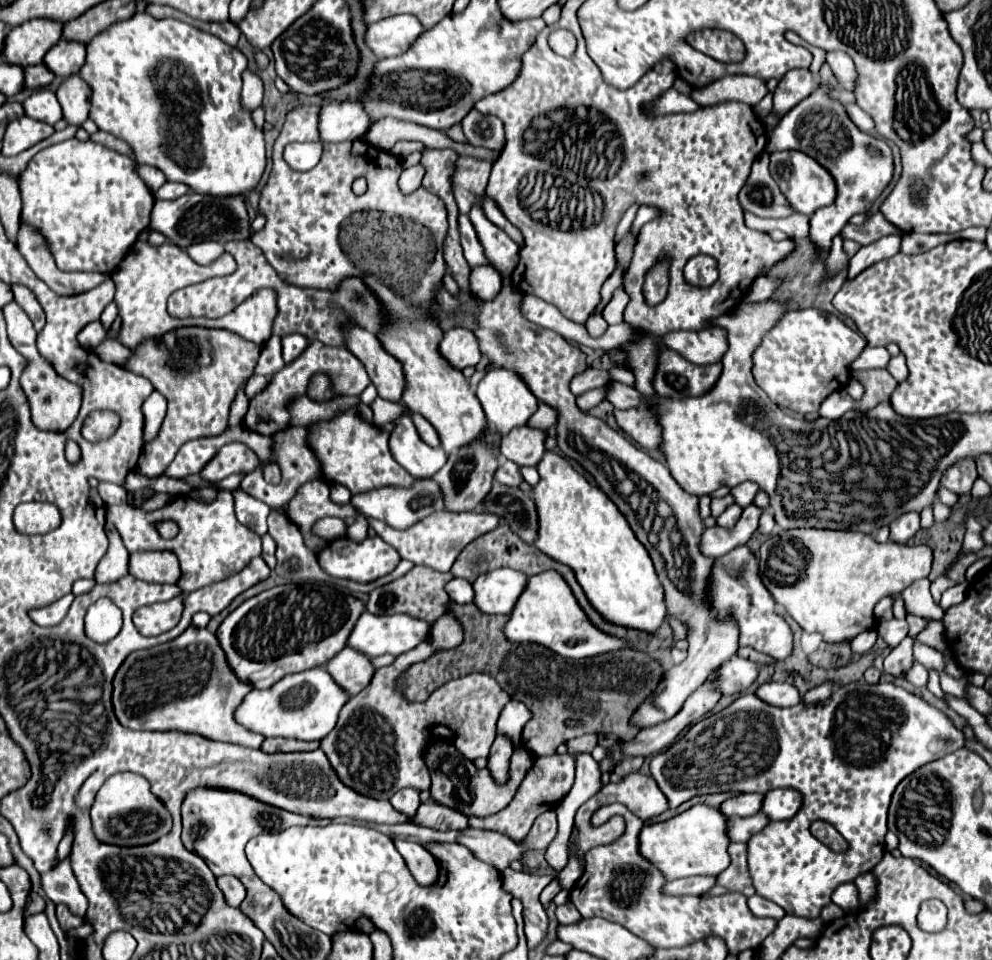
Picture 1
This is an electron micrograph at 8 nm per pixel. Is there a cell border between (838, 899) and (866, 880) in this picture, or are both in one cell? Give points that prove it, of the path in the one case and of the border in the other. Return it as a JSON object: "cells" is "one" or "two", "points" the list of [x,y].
{"cells":"two","points":[[854,882],[856,883],[857,889],[859,889],[861,907]]}

